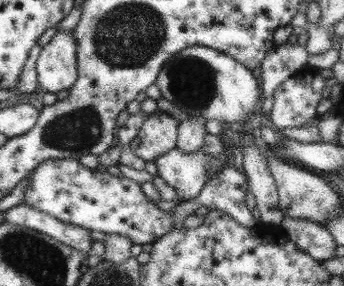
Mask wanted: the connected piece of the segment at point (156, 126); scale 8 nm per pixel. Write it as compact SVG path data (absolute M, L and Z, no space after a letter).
M157 109L147 117L127 148L144 160L154 162L156 156L175 148L179 121Z

